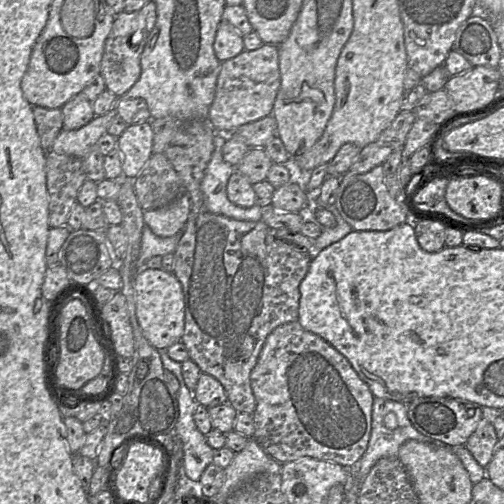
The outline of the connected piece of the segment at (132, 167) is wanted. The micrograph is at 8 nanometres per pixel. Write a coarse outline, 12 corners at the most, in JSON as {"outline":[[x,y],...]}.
{"outline":[[150,121],[117,138],[122,177],[135,179],[153,154]]}

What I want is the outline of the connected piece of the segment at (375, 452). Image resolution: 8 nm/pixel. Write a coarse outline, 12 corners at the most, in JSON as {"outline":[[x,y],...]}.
{"outline":[[374,397],[363,456],[348,468],[362,484],[374,464],[398,457],[415,429],[403,402]]}

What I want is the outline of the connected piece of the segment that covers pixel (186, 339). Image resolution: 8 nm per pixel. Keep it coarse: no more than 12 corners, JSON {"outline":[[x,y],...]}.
{"outline":[[208,121],[164,151],[191,211],[174,252],[181,338],[253,414],[267,336],[298,321],[314,252],[209,212]]}

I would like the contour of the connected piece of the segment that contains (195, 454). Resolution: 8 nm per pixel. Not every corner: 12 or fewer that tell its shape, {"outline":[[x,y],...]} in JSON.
{"outline":[[157,349],[166,370],[178,379],[178,420],[184,472],[199,481],[213,463],[214,449],[194,421],[196,403],[181,363]]}

